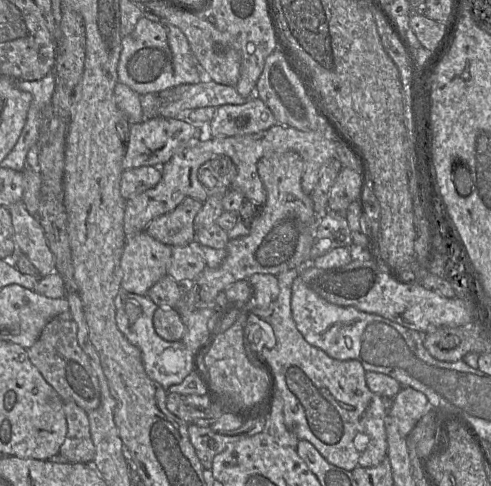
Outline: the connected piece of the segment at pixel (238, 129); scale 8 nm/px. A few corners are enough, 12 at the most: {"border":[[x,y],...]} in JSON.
{"border":[[256,94],[242,105],[219,106],[214,138],[242,136],[278,124]]}

